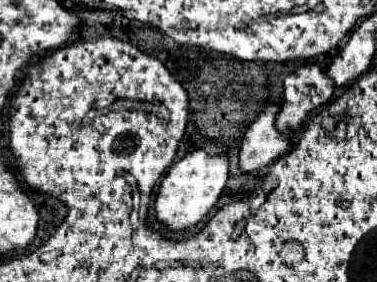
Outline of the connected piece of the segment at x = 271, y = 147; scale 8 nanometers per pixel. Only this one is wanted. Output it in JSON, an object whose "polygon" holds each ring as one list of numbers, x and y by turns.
{"polygon":[[266,107,248,127,242,143,240,143,240,157,238,165,244,173,256,173,278,157,282,157,290,145,288,137,280,135,274,127,274,117,278,107]]}

